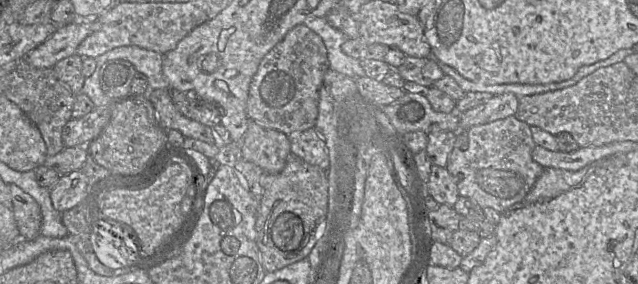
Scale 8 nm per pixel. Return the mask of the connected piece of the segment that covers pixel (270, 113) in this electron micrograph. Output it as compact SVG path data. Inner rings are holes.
M304 24L294 26L260 61L249 86L248 117L261 126L286 135L314 128L318 116L319 89L328 69L323 40Z

